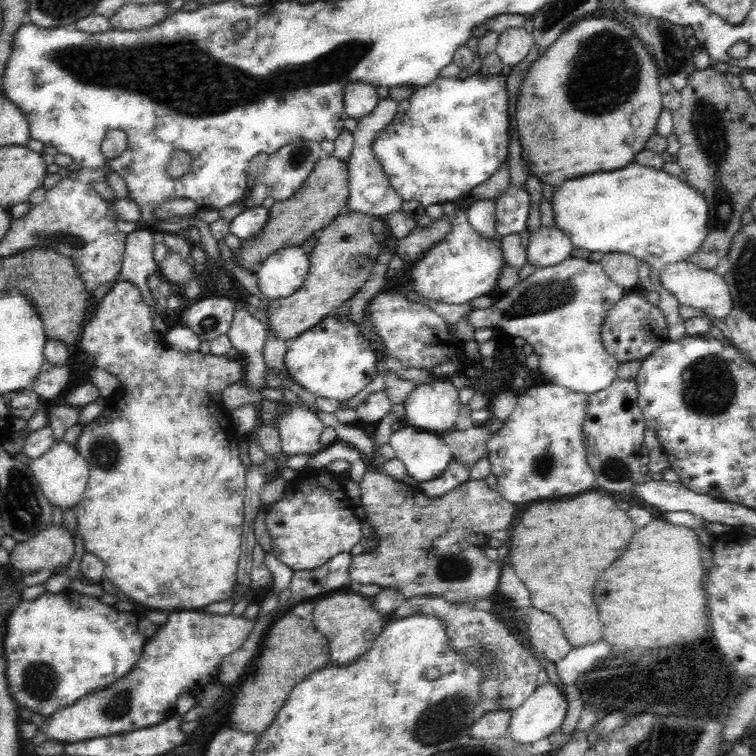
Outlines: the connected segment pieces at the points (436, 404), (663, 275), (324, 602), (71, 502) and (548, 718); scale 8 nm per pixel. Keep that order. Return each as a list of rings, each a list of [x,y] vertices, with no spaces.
[[[433,380],[430,384],[420,384],[403,402],[404,420],[408,426],[414,426],[430,433],[444,433],[455,430],[456,418],[461,407],[458,389],[448,380]]]
[[[692,262],[664,264],[660,269],[660,283],[662,283],[664,289],[674,295],[680,305],[698,308],[704,314],[709,314],[714,318],[724,320],[734,308],[732,294],[726,279],[717,274],[716,271],[700,268]]]
[[[356,590],[347,593],[336,591],[316,602],[316,608],[312,612],[314,627],[330,640],[330,660],[332,664],[344,666],[354,662],[360,654],[373,646],[376,638],[386,626],[389,617],[379,613],[368,597],[361,595]]]
[[[63,440],[60,443],[54,443],[52,447],[41,456],[35,458],[29,464],[30,470],[34,473],[40,488],[52,506],[58,506],[60,510],[66,508],[76,508],[82,500],[84,490],[89,481],[88,462],[75,449],[76,446],[70,446]]]
[[[548,681],[534,690],[529,698],[516,710],[512,710],[507,736],[519,744],[531,744],[546,738],[550,734],[559,731],[568,710],[568,698],[562,695],[562,691]]]

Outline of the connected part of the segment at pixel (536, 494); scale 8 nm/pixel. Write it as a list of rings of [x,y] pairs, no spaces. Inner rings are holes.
[[[550,382],[532,386],[518,396],[516,408],[502,428],[488,434],[487,457],[492,463],[492,473],[497,477],[496,488],[502,498],[512,504],[524,504],[572,497],[597,488],[594,471],[588,464],[585,433],[582,431],[586,406],[588,393],[574,392]]]

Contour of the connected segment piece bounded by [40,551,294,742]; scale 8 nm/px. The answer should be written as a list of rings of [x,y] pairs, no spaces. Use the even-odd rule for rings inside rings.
[[[273,552],[265,553],[265,563],[268,570],[274,577],[275,590],[267,595],[263,602],[259,603],[260,610],[257,617],[248,619],[244,615],[232,615],[228,613],[220,615],[218,613],[208,613],[203,609],[198,610],[179,610],[176,612],[167,613],[167,619],[157,625],[156,632],[152,638],[146,639],[144,646],[144,654],[138,660],[138,664],[134,666],[131,672],[128,672],[122,679],[113,682],[109,687],[102,690],[86,693],[82,696],[78,703],[66,709],[56,710],[48,717],[45,717],[46,722],[42,724],[40,730],[48,736],[48,740],[56,740],[56,742],[80,742],[80,740],[90,740],[90,738],[102,738],[102,736],[114,736],[116,734],[124,734],[133,730],[140,730],[154,726],[159,722],[168,720],[172,715],[177,713],[178,696],[182,694],[182,690],[190,688],[190,692],[200,692],[198,686],[211,682],[217,679],[217,673],[224,660],[224,657],[238,651],[243,643],[248,640],[250,632],[254,628],[254,624],[258,622],[258,618],[270,614],[278,604],[278,590],[291,581],[293,571],[292,568],[286,566]]]

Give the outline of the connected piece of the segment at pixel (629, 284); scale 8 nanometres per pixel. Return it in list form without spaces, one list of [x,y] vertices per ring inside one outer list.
[[[609,252],[602,256],[599,263],[618,286],[629,291],[639,288],[638,262],[631,254]]]

